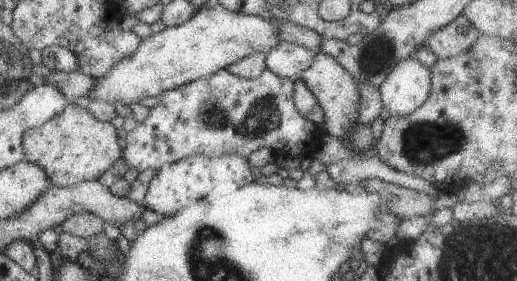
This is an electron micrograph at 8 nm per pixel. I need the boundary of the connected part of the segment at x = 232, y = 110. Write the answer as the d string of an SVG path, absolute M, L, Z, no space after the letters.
M225 68L181 87L165 90L159 95L160 103L150 109L148 117L124 137L126 147L121 151L121 157L128 169L143 172L149 168L158 171L164 165L194 155L218 158L225 154L237 154L248 158L261 148L267 148L279 157L287 153L301 158L314 156L319 150L322 133L317 127L312 134L314 129L310 129L310 123L306 123L306 119L298 112L293 99L293 83L294 80L279 77L268 69L256 78L240 78Z

